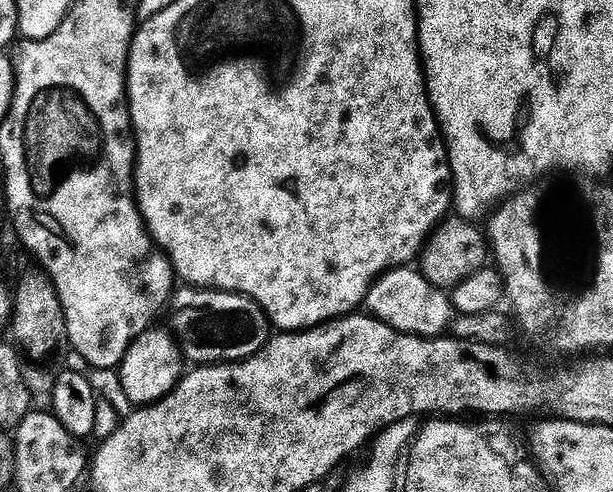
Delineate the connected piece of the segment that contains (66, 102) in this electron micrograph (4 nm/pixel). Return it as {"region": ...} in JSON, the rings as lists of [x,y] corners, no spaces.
{"region":[[[52,93],[34,105],[30,125],[28,125],[28,151],[30,151],[32,175],[24,175],[24,179],[22,179],[30,185],[32,199],[40,199],[40,193],[48,191],[50,171],[56,161],[66,159],[74,153],[84,153],[84,151],[94,149],[92,131],[94,129],[92,129],[90,117],[84,113],[82,105],[70,97],[70,93]]]}

